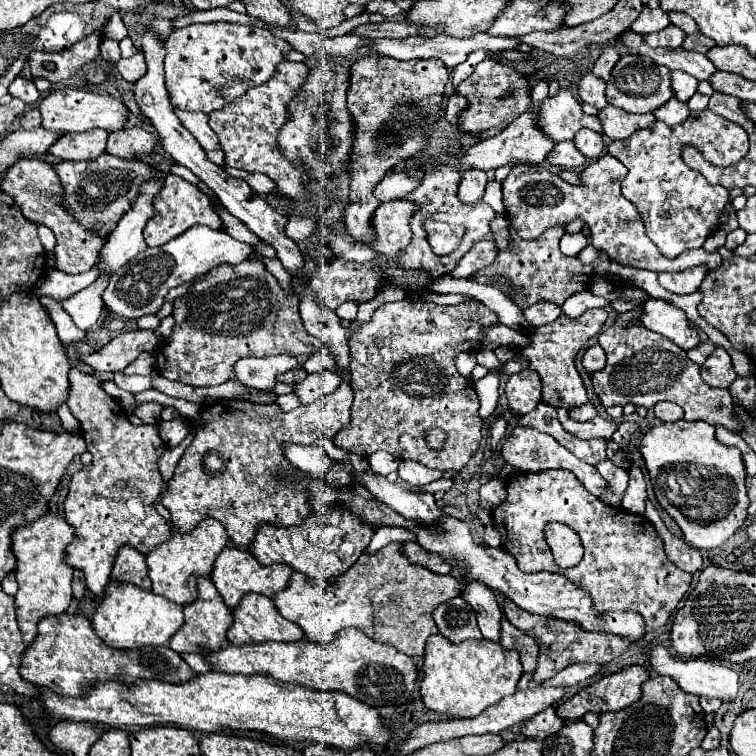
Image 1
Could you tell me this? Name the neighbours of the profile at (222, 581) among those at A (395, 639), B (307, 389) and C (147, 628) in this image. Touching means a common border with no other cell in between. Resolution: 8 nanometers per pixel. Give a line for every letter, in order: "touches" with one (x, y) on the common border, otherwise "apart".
A: touches (285, 586)
B: apart
C: apart

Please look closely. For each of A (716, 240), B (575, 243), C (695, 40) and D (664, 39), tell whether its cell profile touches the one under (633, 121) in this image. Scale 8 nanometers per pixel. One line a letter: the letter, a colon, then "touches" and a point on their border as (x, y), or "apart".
A: apart
B: apart
C: apart
D: apart

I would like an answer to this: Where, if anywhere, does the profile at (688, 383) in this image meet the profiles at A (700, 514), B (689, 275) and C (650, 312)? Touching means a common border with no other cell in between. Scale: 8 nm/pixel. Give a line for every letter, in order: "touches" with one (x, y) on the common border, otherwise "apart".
A: touches (700, 420)
B: apart
C: touches (658, 333)

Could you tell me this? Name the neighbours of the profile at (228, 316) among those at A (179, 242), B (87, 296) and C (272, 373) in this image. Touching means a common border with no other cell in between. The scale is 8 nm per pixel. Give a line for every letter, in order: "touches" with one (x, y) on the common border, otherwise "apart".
A: touches (224, 263)
B: apart
C: touches (259, 357)

